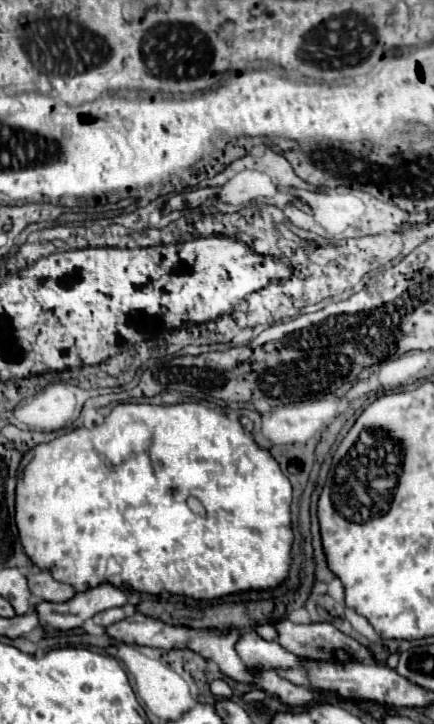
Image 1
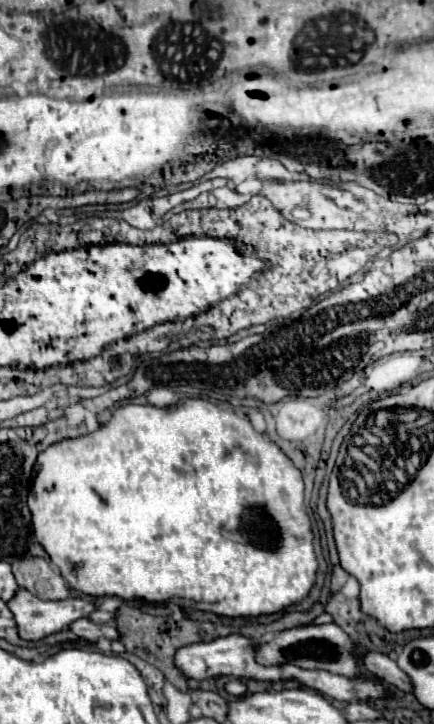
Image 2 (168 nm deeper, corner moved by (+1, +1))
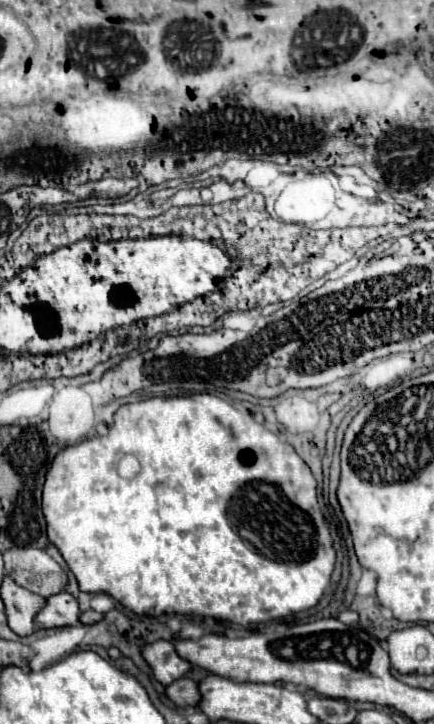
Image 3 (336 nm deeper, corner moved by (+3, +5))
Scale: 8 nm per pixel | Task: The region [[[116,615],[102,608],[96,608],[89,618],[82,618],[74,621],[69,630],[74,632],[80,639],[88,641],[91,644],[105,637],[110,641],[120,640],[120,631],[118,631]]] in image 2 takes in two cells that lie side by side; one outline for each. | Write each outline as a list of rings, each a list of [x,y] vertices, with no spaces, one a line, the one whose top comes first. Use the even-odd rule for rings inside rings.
[[[96,608],[91,615],[89,615],[89,619],[92,622],[97,624],[107,624],[111,623],[115,620],[116,615],[113,612],[108,612],[103,610],[102,608]]]
[[[82,618],[74,621],[69,630],[74,632],[80,639],[91,644],[94,644],[101,637],[105,637],[110,641],[120,640],[120,631],[118,631],[117,622],[115,621],[107,624],[97,624],[89,618]]]

